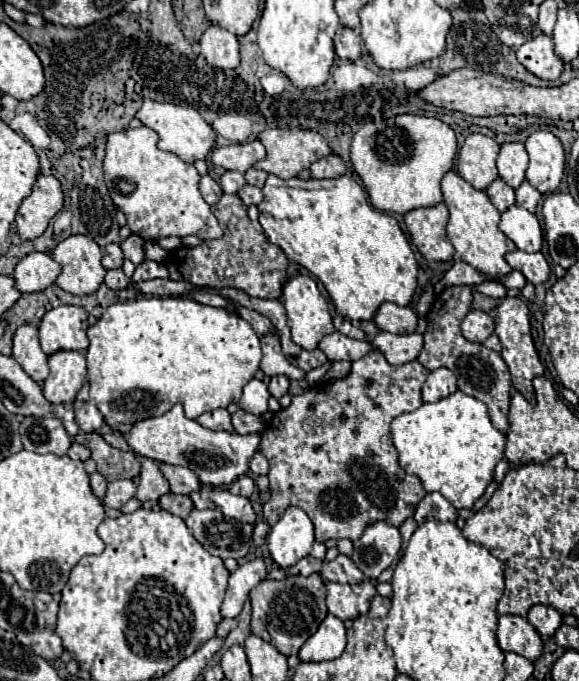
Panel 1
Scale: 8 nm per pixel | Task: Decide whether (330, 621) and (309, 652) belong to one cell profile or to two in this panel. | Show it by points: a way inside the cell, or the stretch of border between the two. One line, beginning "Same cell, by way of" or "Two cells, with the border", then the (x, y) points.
Same cell, by way of (340, 634)

